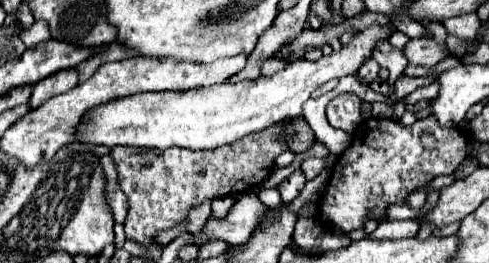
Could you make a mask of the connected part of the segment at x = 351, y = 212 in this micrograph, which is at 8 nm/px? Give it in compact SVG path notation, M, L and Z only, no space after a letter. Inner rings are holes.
M429 116L417 120L409 128L399 120L369 118L361 122L357 130L361 132L353 132L353 142L337 158L331 182L319 200L319 220L335 224L343 232L363 228L367 220L381 220L389 204L403 204L409 192L425 186L439 174L453 174L467 158L467 134L459 128L441 130ZM421 132L431 132L437 138L435 150L425 150L421 146Z

